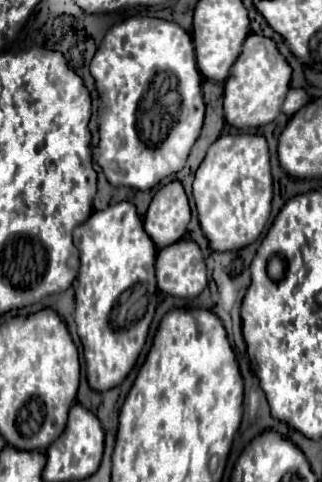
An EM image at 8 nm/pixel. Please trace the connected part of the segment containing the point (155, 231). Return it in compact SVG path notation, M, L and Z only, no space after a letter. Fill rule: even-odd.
M172 180L154 194L144 216L144 228L154 244L158 248L164 248L166 244L174 244L174 240L180 240L184 236L188 222L188 198L182 184L178 180Z

